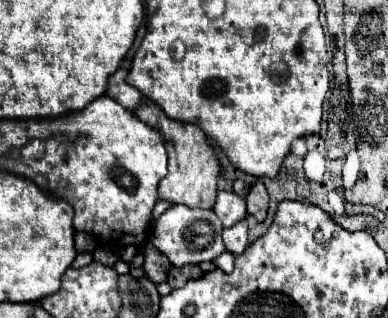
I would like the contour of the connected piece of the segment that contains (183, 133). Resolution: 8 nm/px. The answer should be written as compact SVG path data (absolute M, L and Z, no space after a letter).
M142 102L134 110L134 114L150 128L160 132L168 152L168 174L158 184L158 198L170 204L184 204L188 208L212 208L216 190L218 190L216 180L220 174L220 162L214 154L214 148L202 134L202 130L196 124L170 120L156 104L150 104L150 102Z

